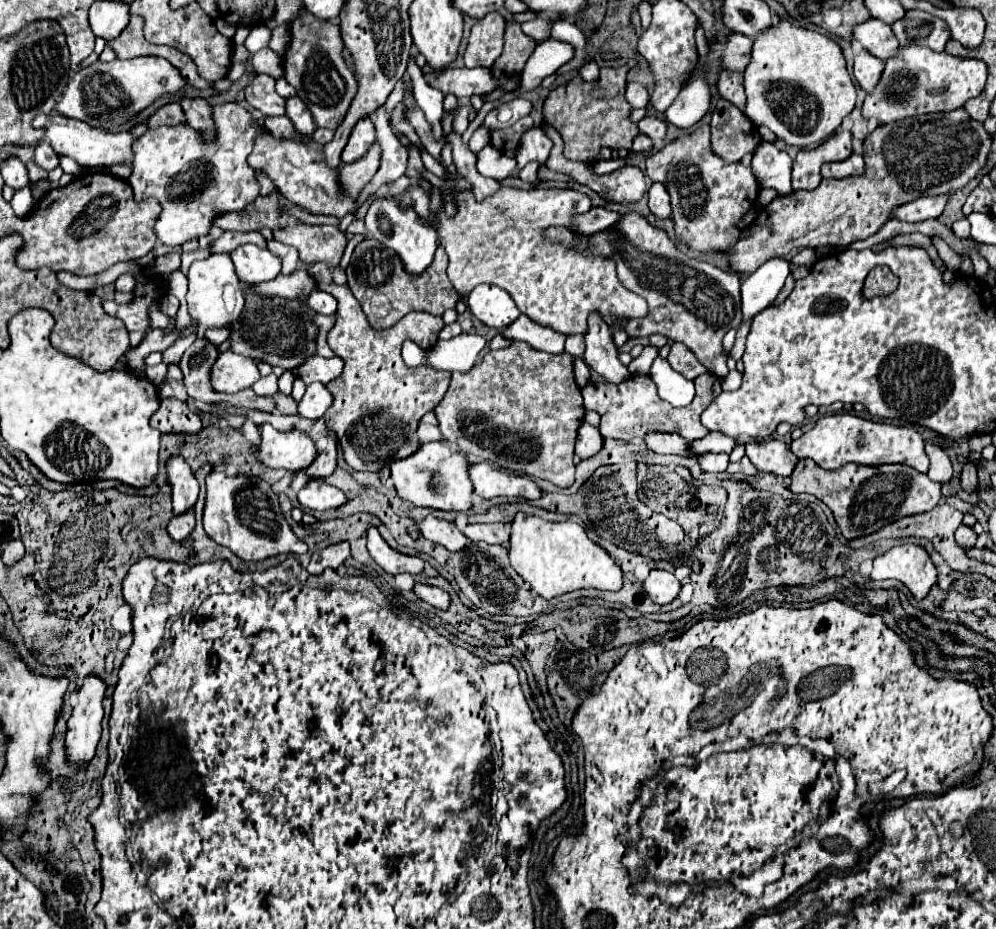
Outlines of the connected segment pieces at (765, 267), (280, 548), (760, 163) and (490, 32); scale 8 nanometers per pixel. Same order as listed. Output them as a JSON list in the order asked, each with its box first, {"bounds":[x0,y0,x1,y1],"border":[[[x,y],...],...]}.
[{"bounds":[741,259,789,319],"border":[[[771,259],[763,263],[751,277],[747,277],[741,283],[743,317],[751,319],[753,315],[769,307],[783,289],[787,275],[789,275],[789,263],[781,259]]]},{"bounds":[203,473,307,561],"border":[[[209,473],[203,525],[207,535],[217,545],[231,549],[243,561],[263,561],[277,555],[301,555],[307,551],[307,545],[295,537],[289,523],[285,521],[279,499],[271,485],[257,477],[229,477],[225,473]]]},{"bounds":[751,143,793,196],"border":[[[761,143],[753,155],[751,171],[761,187],[771,187],[780,196],[793,192],[791,173],[793,160],[785,151],[779,151],[775,145]]]},{"bounds":[465,13,505,68],"border":[[[489,13],[485,19],[477,21],[471,29],[469,45],[465,51],[465,65],[491,68],[503,51],[505,17],[501,13]]]}]

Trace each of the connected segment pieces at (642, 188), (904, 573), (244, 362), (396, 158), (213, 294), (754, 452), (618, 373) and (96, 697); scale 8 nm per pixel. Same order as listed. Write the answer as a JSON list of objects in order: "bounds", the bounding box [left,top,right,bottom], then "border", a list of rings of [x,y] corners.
[{"bounds":[543,125,647,203],"border":[[[543,125],[543,129],[547,131],[547,135],[551,137],[553,141],[553,147],[545,165],[552,171],[559,171],[559,173],[565,173],[569,177],[573,177],[577,183],[581,185],[587,185],[591,191],[595,191],[601,199],[605,201],[611,201],[611,203],[637,203],[643,199],[643,195],[647,193],[647,183],[645,183],[645,173],[639,169],[639,167],[631,167],[631,165],[625,165],[621,169],[615,169],[613,173],[607,173],[607,175],[595,175],[591,169],[589,169],[589,163],[573,163],[569,159],[563,157],[563,143],[561,143],[561,137],[555,129],[549,129],[547,125]]]},{"bounds":[871,543,937,601],"border":[[[905,543],[889,549],[873,561],[871,579],[897,579],[913,593],[915,599],[921,601],[937,583],[937,569],[923,547]]]},{"bounds":[211,351,259,393],"border":[[[233,351],[219,353],[211,367],[211,385],[221,393],[237,393],[251,387],[259,379],[259,369],[249,357],[235,355]]]},{"bounds":[357,133,408,205],"border":[[[383,133],[379,137],[381,141],[381,149],[383,149],[383,159],[381,159],[381,169],[377,171],[373,179],[365,185],[357,198],[357,205],[362,205],[370,198],[370,195],[377,197],[388,196],[389,193],[385,189],[388,183],[397,181],[408,165],[408,152],[399,139],[393,133]]]},{"bounds":[187,255,245,333],"border":[[[209,255],[203,261],[195,261],[189,269],[187,279],[189,279],[189,293],[187,293],[189,315],[191,319],[199,321],[201,333],[205,333],[211,327],[227,327],[241,315],[245,299],[229,255]]]},{"bounds":[745,441,799,477],"border":[[[769,441],[761,445],[747,443],[745,451],[759,473],[773,473],[779,477],[791,477],[799,461],[797,455],[793,455],[793,451],[781,441]]]},{"bounds":[583,313,629,383],"border":[[[593,313],[593,317],[589,317],[589,333],[585,335],[585,345],[587,345],[587,349],[585,349],[583,361],[593,371],[597,371],[605,381],[609,381],[609,383],[621,383],[621,381],[625,381],[629,377],[629,369],[617,357],[617,345],[613,343],[613,331],[609,329],[609,325],[605,327],[605,321],[601,321],[595,313]]]},{"bounds":[65,675,105,765],"border":[[[95,675],[87,677],[81,691],[77,693],[77,705],[73,707],[73,715],[67,721],[65,737],[65,759],[71,765],[87,765],[95,755],[101,737],[103,693],[105,683]]]}]

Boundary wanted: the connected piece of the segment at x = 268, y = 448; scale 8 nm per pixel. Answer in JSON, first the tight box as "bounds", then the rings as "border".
{"bounds":[257,423,317,471],"border":[[[269,423],[261,425],[261,447],[257,457],[271,469],[303,471],[317,459],[317,449],[311,437],[301,431],[277,431]]]}

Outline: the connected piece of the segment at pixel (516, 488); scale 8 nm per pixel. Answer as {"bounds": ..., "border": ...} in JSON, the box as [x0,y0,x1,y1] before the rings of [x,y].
{"bounds":[469,463,541,501],"border":[[[489,463],[471,465],[469,477],[475,485],[475,493],[481,499],[521,497],[521,499],[535,501],[541,497],[541,489],[531,477],[509,473],[505,469],[495,469]]]}

